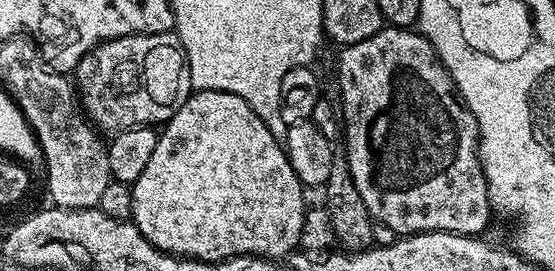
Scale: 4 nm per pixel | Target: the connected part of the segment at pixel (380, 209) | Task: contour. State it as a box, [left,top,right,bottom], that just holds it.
[336,27,494,237]

